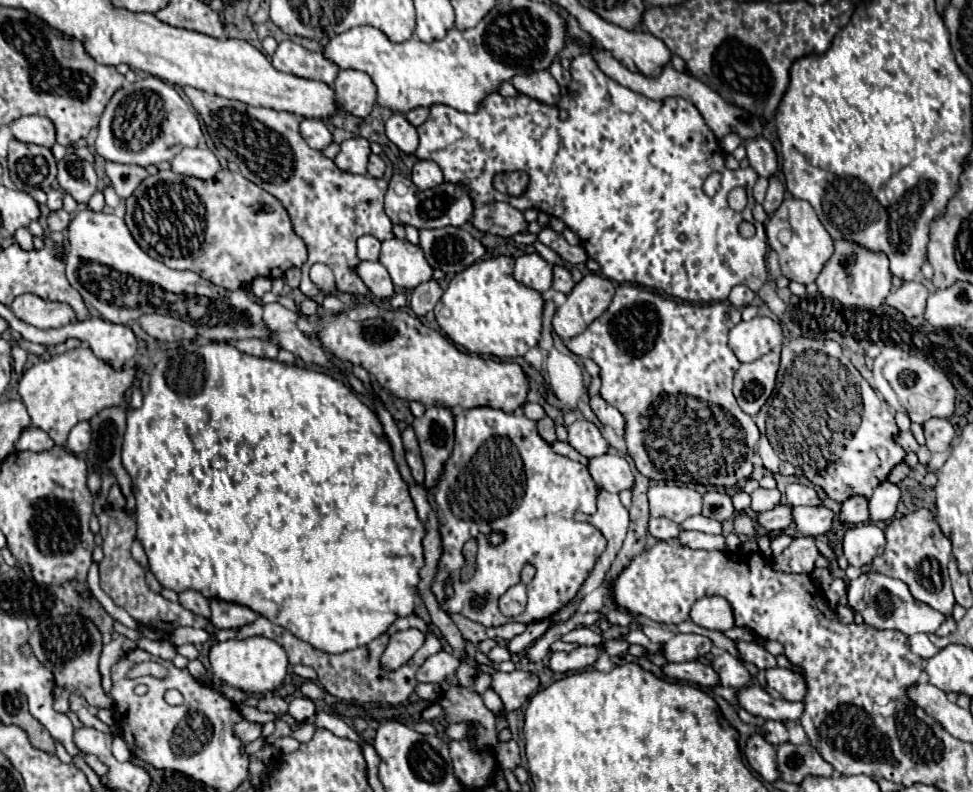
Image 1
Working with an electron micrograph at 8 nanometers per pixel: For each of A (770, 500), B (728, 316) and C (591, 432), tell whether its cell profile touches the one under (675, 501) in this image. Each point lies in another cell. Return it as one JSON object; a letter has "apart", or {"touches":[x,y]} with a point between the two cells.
{"A":"apart","B":{"touches":[672,481]},"C":"apart"}

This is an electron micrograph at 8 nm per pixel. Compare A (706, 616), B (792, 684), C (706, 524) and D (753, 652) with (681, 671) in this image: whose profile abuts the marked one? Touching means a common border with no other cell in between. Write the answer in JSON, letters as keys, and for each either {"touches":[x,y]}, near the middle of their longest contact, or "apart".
{"A":"apart","B":"apart","C":"apart","D":"apart"}

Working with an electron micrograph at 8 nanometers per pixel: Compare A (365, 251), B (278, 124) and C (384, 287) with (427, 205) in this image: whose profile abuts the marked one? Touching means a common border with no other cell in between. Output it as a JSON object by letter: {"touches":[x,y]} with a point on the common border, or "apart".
{"A":"apart","B":{"touches":[389,218]},"C":"apart"}

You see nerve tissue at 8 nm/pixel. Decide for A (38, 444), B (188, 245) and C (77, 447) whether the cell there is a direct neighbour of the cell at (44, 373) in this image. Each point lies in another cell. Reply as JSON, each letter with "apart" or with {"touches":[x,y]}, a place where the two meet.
{"A":{"touches":[45,432]},"B":"apart","C":{"touches":[72,428]}}

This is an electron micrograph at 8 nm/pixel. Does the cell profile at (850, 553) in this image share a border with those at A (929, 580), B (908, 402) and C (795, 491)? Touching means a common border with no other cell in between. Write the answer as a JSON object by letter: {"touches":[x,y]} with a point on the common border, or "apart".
{"A":{"touches":[883,547]},"B":"apart","C":"apart"}

